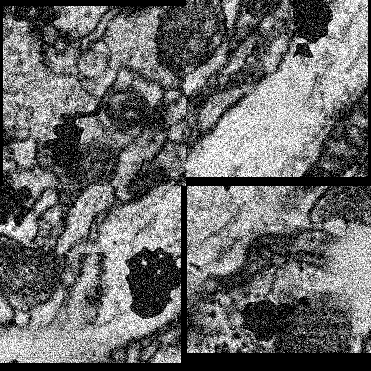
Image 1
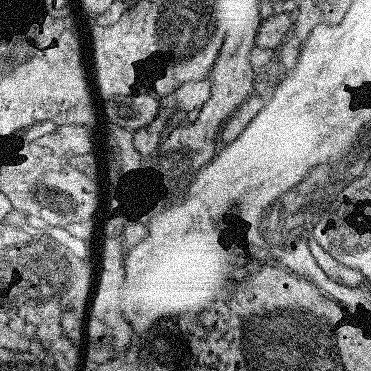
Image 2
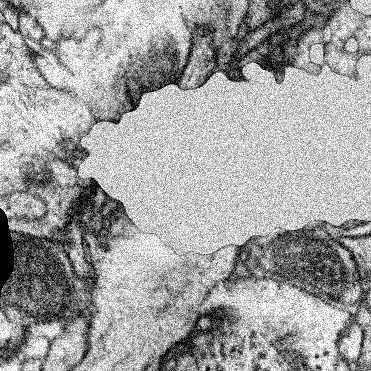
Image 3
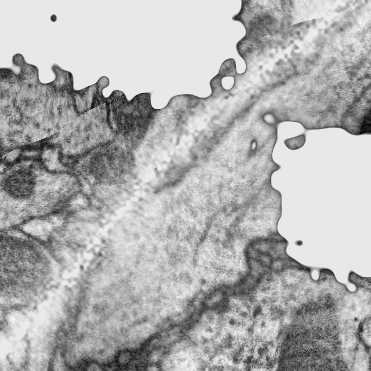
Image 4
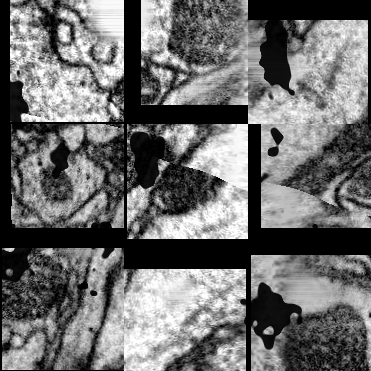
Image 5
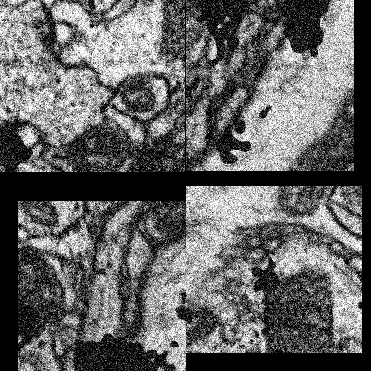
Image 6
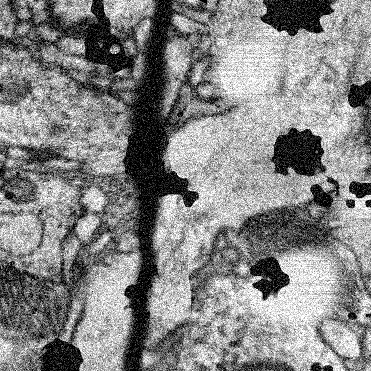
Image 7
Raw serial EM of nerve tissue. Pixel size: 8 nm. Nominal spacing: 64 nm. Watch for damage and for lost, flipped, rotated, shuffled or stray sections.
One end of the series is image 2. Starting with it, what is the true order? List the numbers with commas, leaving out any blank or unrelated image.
2, 6, 5, 1, 4, 3, 7

